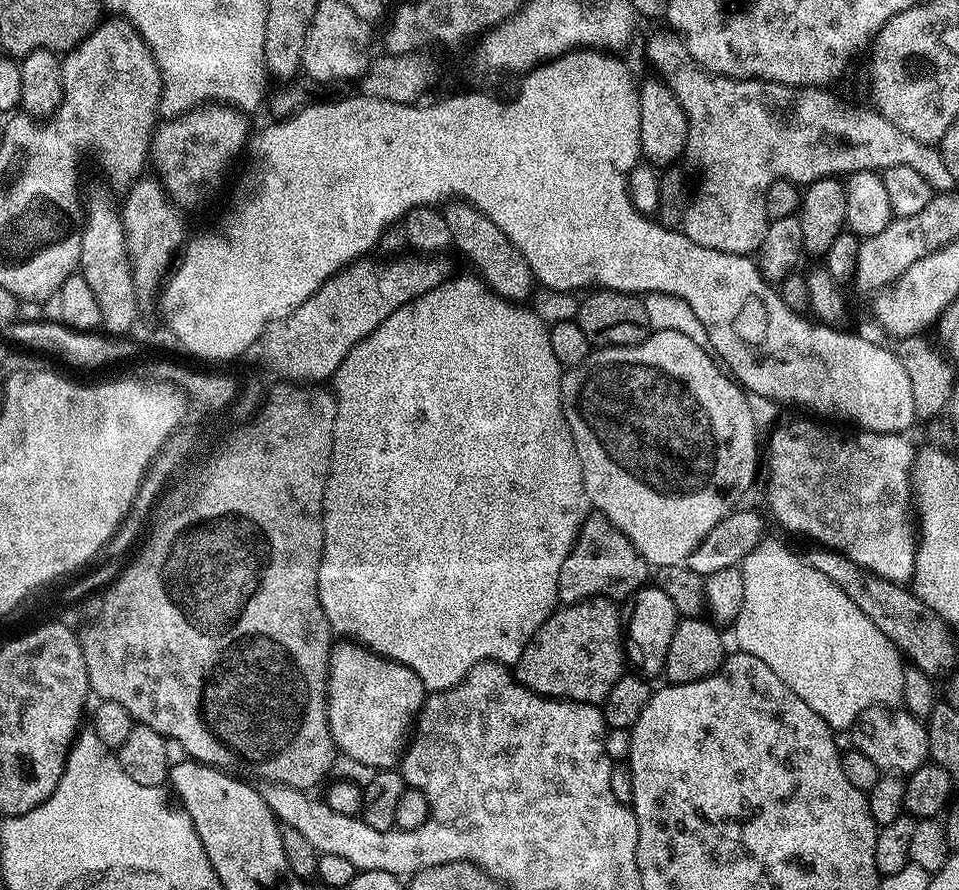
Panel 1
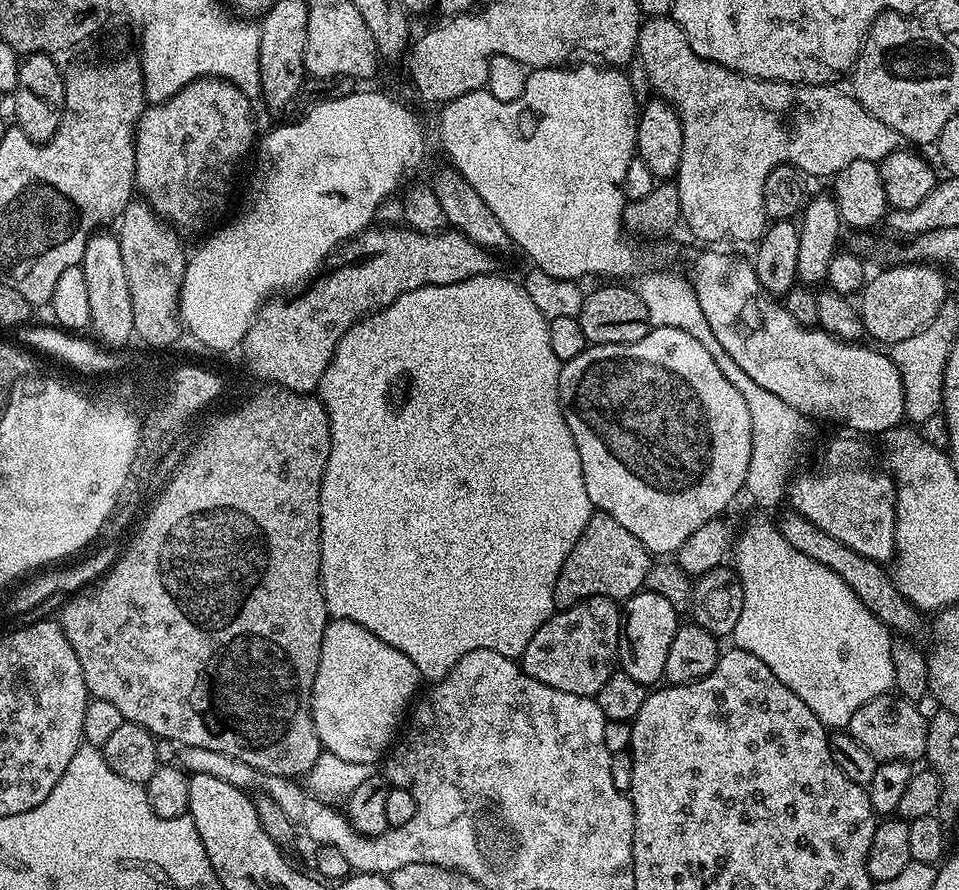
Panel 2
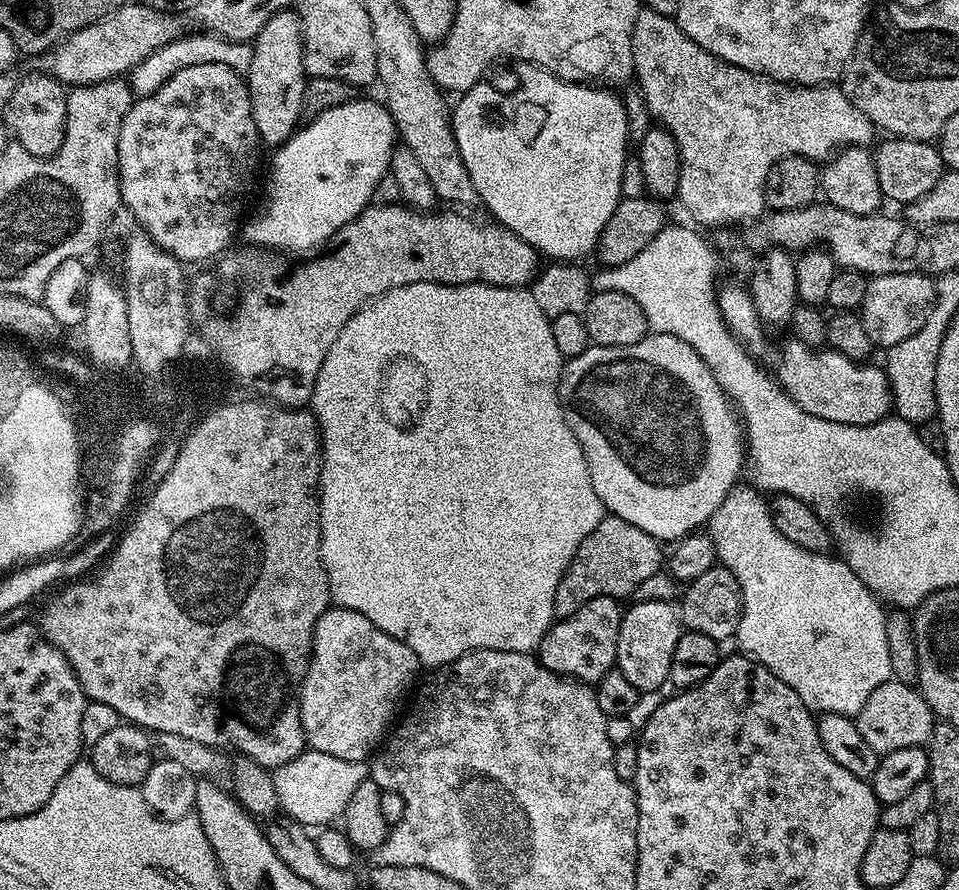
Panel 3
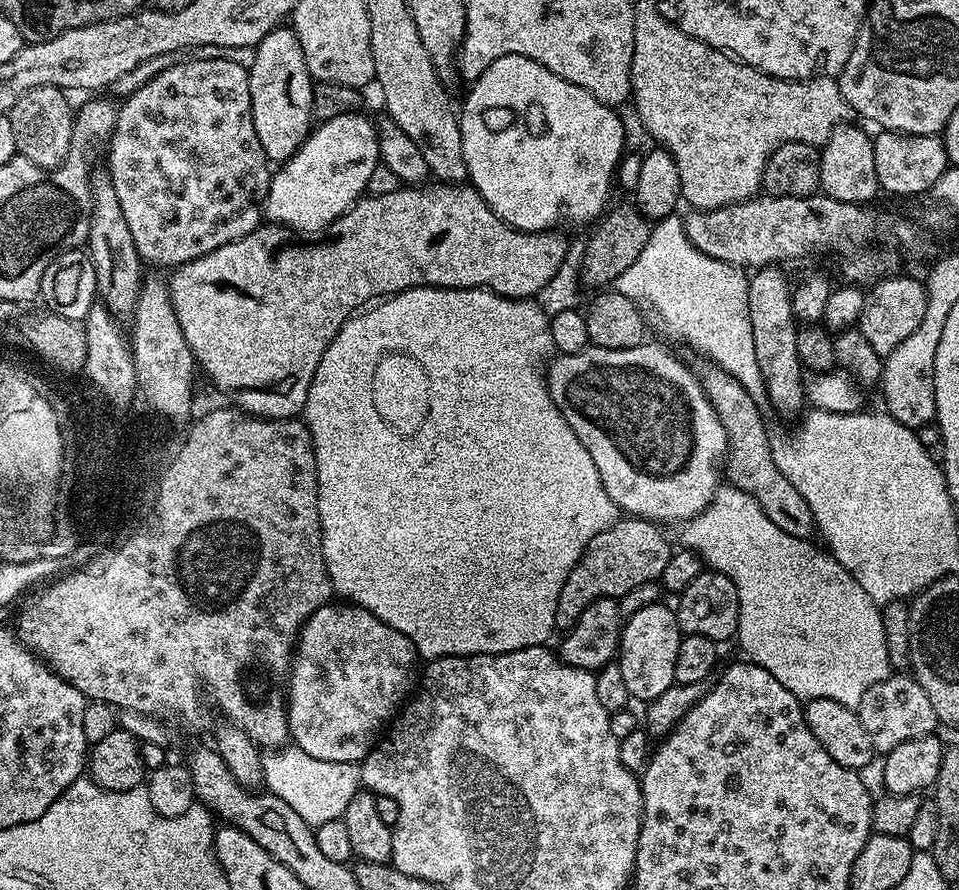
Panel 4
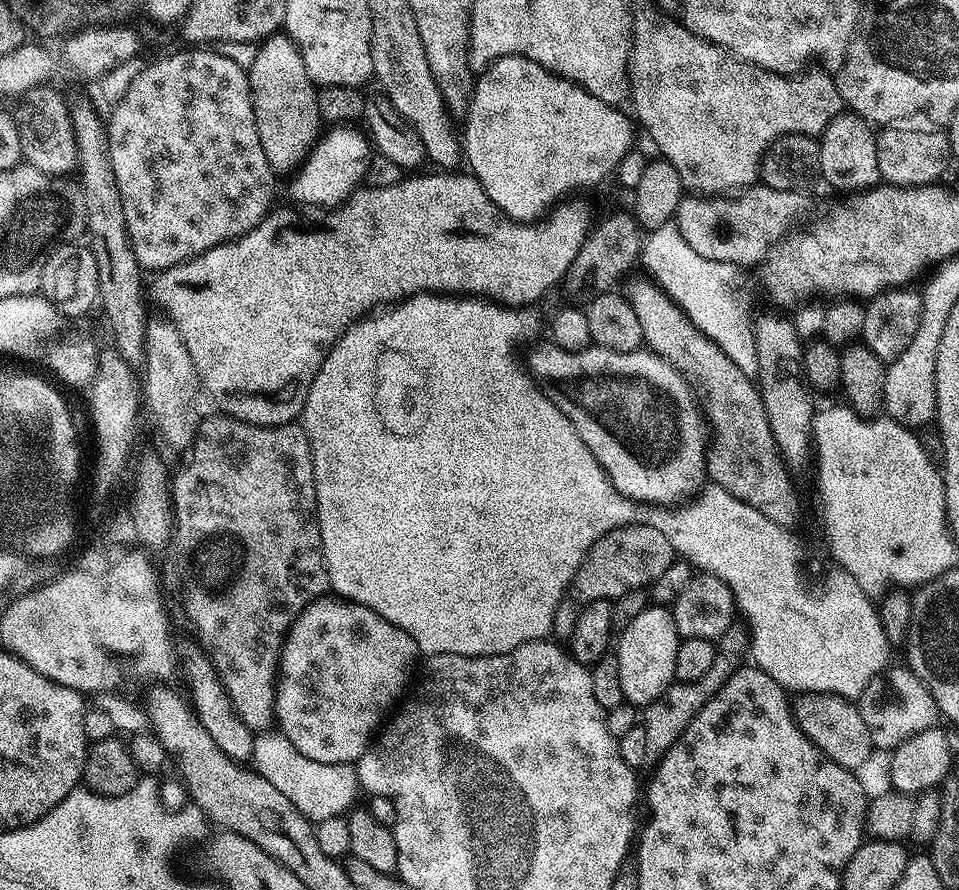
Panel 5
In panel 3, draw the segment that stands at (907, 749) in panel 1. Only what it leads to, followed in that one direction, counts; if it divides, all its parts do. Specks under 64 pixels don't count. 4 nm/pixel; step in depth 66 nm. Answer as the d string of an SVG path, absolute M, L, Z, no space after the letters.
M893 679L882 682L882 686L878 686L878 690L866 698L866 706L862 706L854 719L862 738L866 738L870 750L874 750L879 757L894 750L924 748L932 738L932 729L938 723L919 687Z

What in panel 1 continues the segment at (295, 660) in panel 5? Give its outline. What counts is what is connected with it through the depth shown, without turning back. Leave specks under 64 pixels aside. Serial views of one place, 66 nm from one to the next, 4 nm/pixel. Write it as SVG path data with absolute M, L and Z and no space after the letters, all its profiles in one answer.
M359 642L340 643L337 643L335 647L333 647L330 658L328 659L328 690L326 693L326 699L328 702L328 728L332 732L333 745L335 745L343 755L349 756L357 762L365 763L366 766L370 766L375 770L395 769L402 759L402 753L406 747L406 741L410 736L410 729L413 727L416 717L420 715L420 709L424 707L426 689L422 682L422 678L418 678L418 674L414 670L410 670L404 664L400 664L396 660L391 660L389 656L382 656L380 653L372 651L371 648Z

